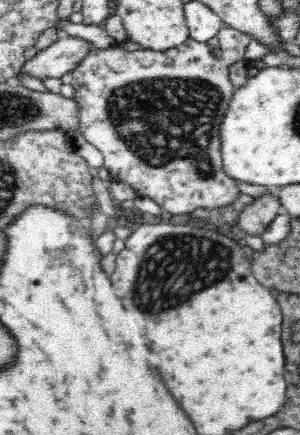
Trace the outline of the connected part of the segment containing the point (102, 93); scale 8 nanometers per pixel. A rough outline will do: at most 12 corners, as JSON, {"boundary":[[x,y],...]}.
{"boundary":[[188,37],[61,77],[112,180],[160,211],[231,206],[230,66]]}

